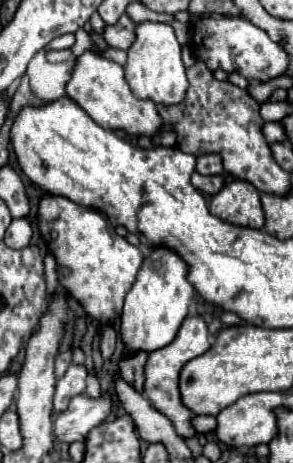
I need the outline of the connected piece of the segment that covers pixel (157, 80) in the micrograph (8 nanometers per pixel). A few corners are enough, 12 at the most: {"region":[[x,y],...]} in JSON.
{"region":[[136,24],[124,64],[136,98],[180,104],[188,80],[174,28]]}

